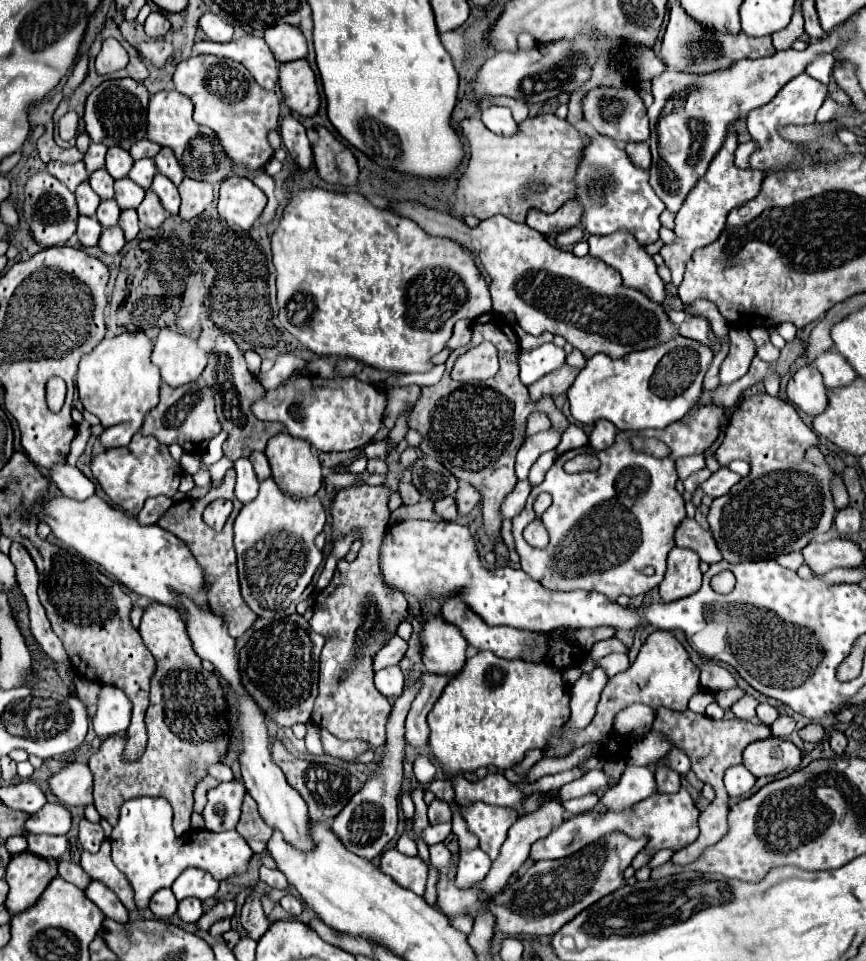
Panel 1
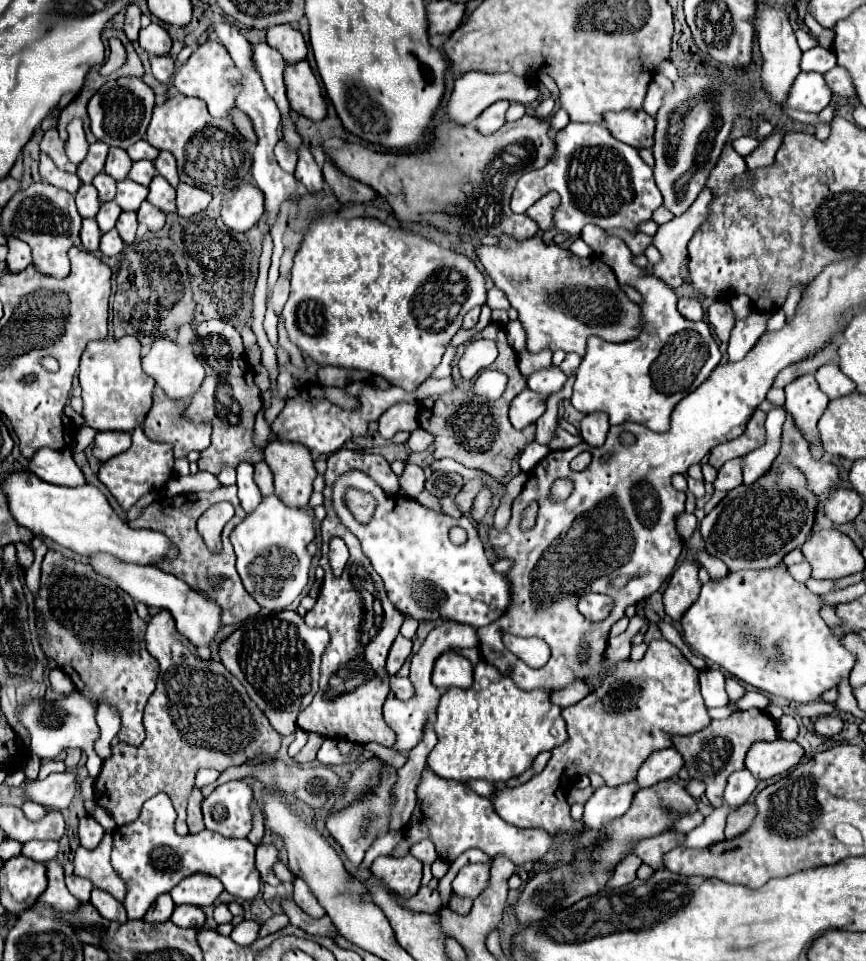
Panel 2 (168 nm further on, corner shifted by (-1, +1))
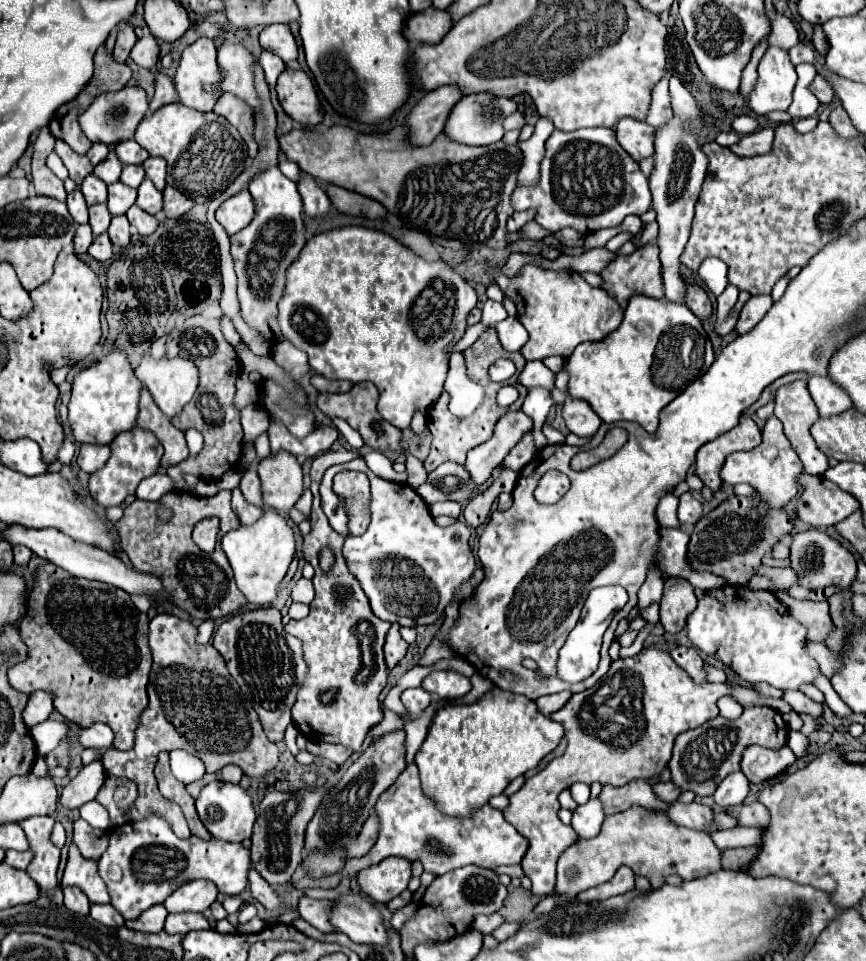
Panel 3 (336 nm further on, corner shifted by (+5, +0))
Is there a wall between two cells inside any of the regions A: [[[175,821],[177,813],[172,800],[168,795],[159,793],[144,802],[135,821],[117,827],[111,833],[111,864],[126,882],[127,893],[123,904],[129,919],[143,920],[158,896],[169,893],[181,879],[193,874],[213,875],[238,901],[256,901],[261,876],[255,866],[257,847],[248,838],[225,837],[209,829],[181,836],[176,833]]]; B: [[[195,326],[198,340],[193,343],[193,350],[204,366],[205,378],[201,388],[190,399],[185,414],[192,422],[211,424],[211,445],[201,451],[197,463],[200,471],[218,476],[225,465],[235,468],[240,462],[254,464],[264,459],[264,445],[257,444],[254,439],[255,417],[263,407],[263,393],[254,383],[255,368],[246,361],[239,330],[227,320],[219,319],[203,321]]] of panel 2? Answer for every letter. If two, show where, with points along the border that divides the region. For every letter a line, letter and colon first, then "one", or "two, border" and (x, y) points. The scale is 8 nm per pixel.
A: one
B: one

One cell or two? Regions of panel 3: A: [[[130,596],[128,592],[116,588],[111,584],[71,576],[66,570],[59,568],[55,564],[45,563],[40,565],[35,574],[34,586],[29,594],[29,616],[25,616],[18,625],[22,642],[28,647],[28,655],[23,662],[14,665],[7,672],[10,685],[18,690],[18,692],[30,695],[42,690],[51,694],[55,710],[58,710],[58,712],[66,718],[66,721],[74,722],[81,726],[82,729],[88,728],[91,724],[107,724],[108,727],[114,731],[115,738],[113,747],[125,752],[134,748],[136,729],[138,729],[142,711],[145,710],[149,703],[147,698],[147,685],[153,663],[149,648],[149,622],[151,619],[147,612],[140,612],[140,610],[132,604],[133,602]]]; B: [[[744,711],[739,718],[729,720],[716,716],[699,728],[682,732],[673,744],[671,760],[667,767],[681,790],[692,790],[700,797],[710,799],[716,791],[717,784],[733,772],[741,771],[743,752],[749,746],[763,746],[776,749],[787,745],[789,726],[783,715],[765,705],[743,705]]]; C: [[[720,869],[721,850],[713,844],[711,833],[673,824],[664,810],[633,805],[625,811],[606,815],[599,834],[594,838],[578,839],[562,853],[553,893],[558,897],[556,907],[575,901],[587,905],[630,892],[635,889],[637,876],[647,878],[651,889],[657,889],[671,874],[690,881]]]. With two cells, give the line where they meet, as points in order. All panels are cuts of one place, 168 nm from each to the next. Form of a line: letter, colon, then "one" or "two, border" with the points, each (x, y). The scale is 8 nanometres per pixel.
A: one
B: one
C: two, border (637, 875), (628, 866), (622, 865), (609, 880), (582, 891), (576, 897), (577, 900)

